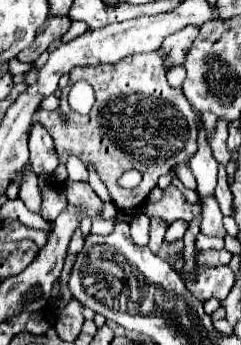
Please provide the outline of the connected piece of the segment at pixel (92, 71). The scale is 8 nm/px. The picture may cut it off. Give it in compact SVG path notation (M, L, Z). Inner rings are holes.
M159 51L145 53L141 57L125 57L115 65L71 69L71 83L81 79L93 85L97 97L89 115L79 115L69 109L67 89L63 89L57 113L43 109L35 111L33 121L41 121L45 125L59 153L59 167L51 177L57 185L63 185L67 181L65 161L69 153L75 153L83 163L93 163L97 167L97 173L107 185L111 201L119 211L143 209L149 191L157 185L157 179L179 163L189 163L189 159L197 153L197 113L181 89L169 87ZM59 115L65 115L67 119L63 123L55 121ZM129 169L137 169L143 179L135 189L119 189L117 181Z

